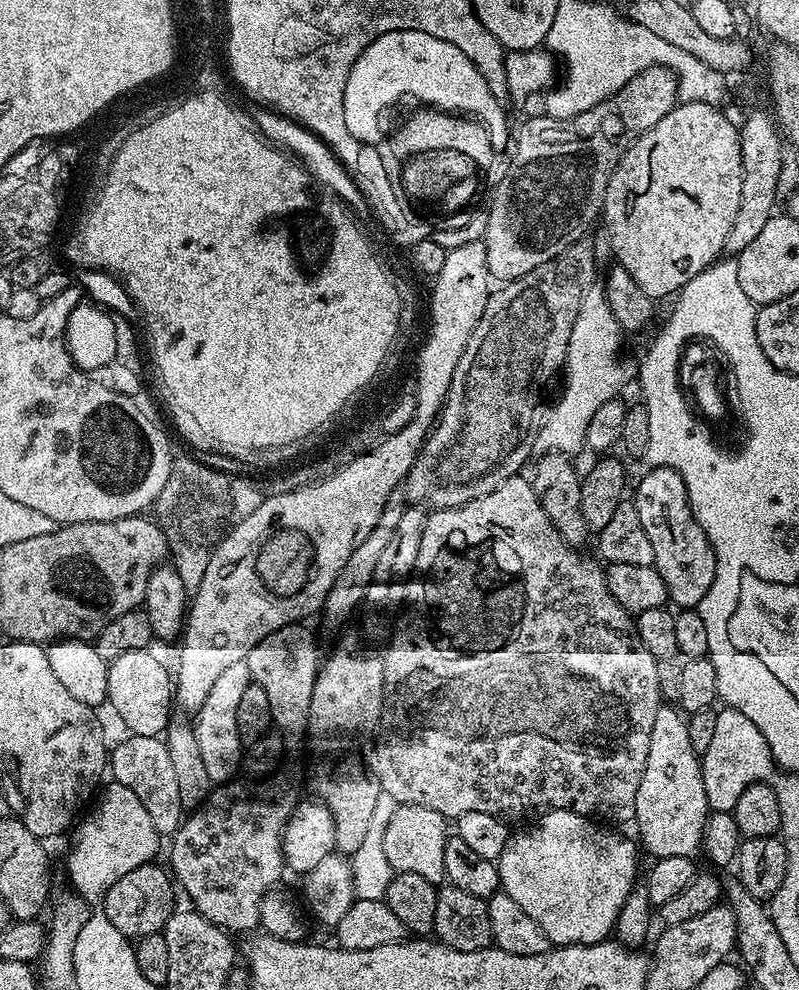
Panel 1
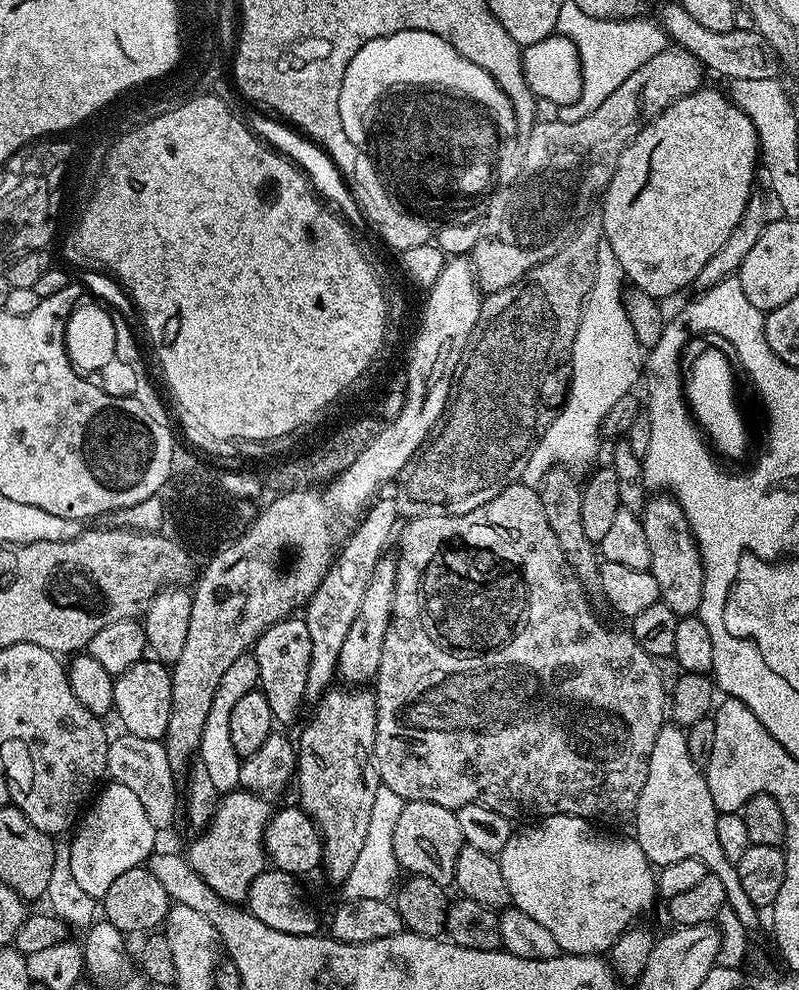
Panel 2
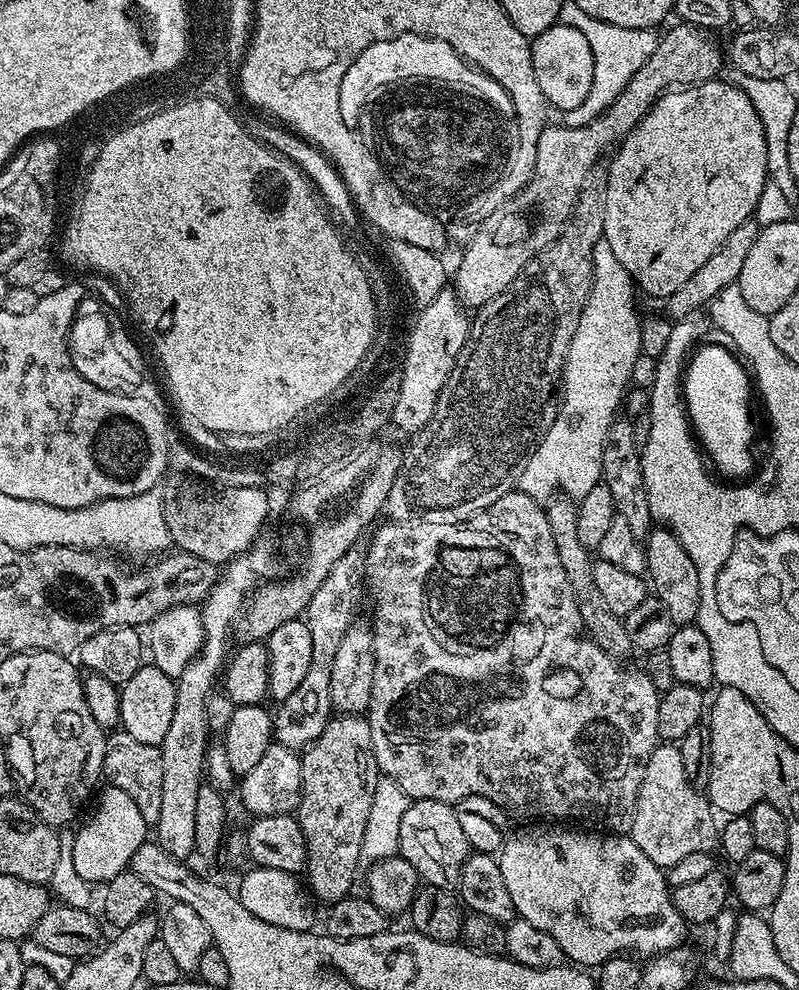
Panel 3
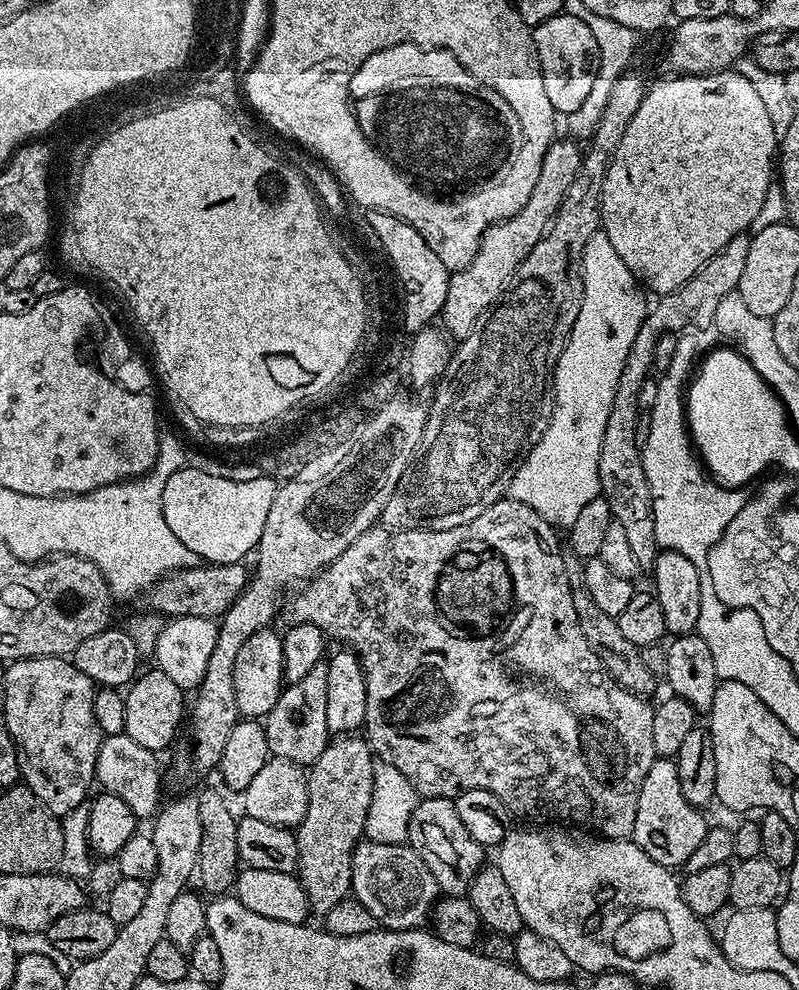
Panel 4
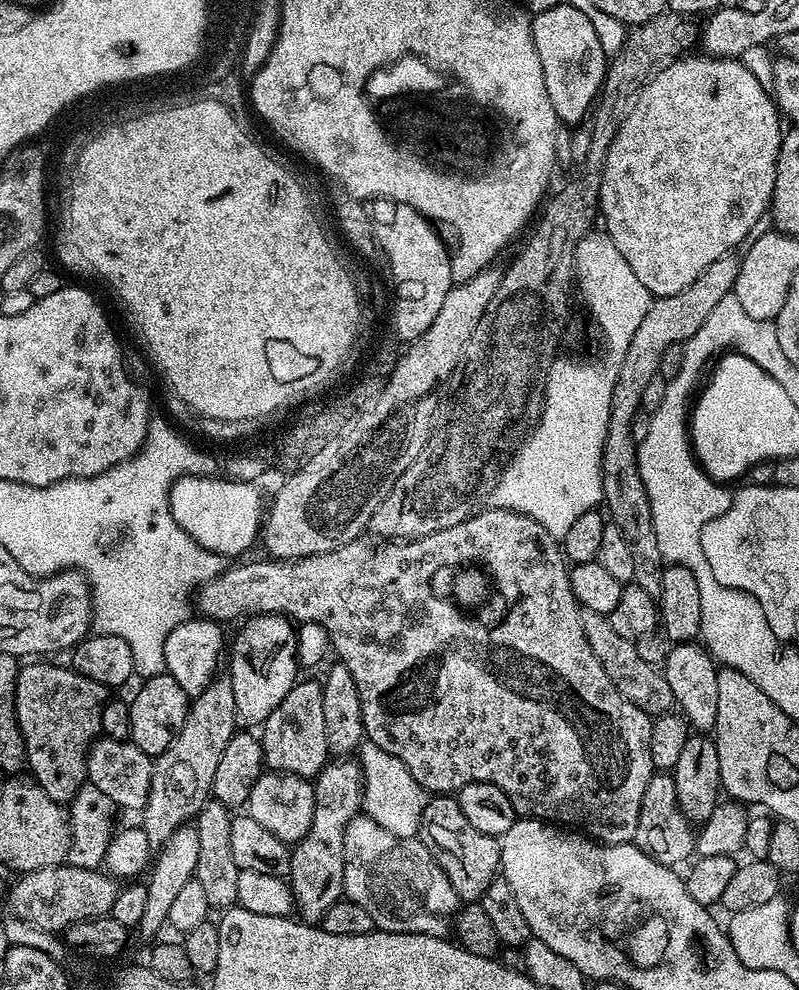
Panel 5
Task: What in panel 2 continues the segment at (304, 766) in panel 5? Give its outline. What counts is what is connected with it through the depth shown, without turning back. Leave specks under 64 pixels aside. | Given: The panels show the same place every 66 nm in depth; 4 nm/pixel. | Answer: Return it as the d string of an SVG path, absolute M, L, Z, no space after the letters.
M377 499L367 506L364 515L352 529L352 535L337 551L326 578L322 578L318 590L314 590L303 609L302 618L306 622L306 630L310 630L310 674L306 674L305 701L319 702L337 679L338 654L342 654L342 646L354 622L354 614L358 614L362 594L366 594L366 586L370 586L370 578L374 574L378 558L385 555L387 548L384 547L387 546L388 539L391 536L393 539L397 531L395 499L384 499Z

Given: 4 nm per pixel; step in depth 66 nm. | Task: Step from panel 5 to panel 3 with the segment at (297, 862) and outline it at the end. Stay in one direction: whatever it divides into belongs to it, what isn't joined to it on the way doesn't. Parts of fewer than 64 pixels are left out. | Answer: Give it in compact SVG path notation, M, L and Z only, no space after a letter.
M333 715L316 741L303 749L300 765L302 794L294 815L306 838L306 884L317 901L324 900L323 903L329 905L353 891L356 871L362 868L360 851L366 821L370 818L370 806L374 806L374 790L382 778L374 758L367 719L363 715Z

